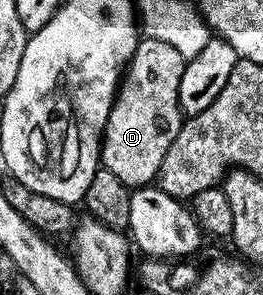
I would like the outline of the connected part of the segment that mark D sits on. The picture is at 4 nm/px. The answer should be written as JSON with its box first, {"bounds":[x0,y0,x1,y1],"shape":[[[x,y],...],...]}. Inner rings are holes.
{"bounds":[100,36,186,187],"shape":[[[142,36],[137,42],[133,58],[123,70],[123,76],[117,87],[117,96],[113,98],[113,106],[105,124],[105,135],[101,139],[100,164],[111,175],[117,176],[124,185],[145,187],[156,182],[159,167],[163,167],[163,155],[167,155],[167,147],[175,143],[175,135],[179,135],[183,124],[183,114],[177,105],[179,99],[179,79],[183,79],[186,59],[175,51],[169,43],[159,39]]]}

